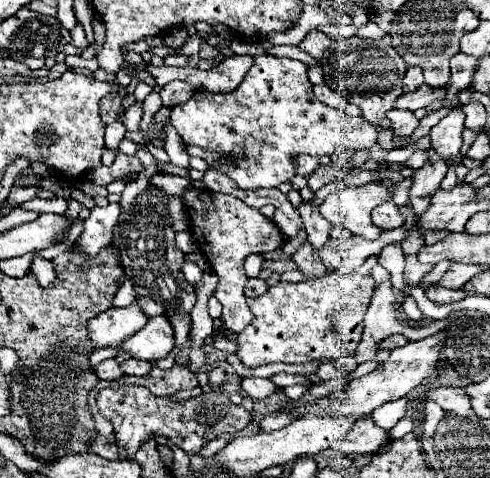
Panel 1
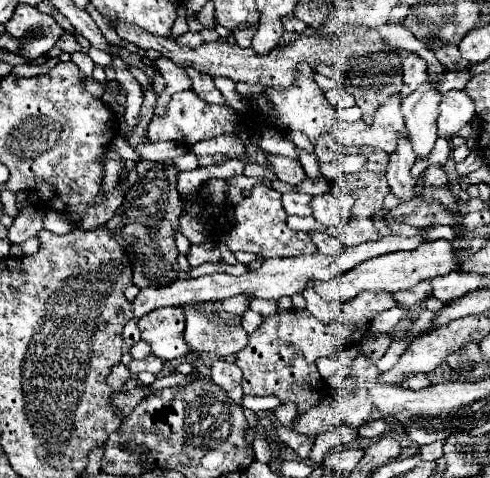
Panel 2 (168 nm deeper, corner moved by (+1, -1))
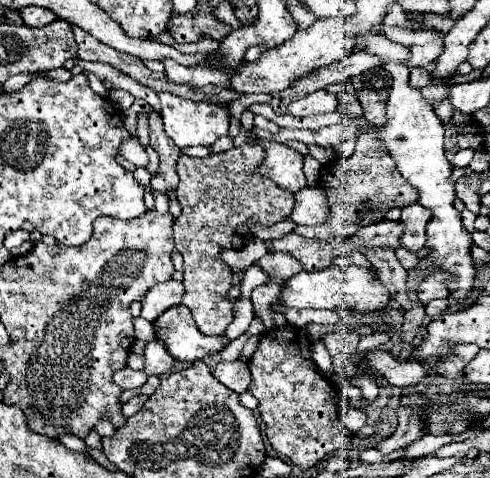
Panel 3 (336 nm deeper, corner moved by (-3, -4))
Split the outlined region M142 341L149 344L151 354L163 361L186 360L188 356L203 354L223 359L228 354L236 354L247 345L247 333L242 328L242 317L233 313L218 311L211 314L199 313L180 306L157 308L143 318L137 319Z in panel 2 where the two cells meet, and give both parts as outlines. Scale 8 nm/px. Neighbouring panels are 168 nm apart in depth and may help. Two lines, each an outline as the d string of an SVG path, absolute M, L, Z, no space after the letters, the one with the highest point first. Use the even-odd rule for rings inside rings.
M180 306L157 308L143 318L137 319L142 341L149 344L151 354L163 361L186 360L190 349L185 342L185 311Z
M188 307L185 311L185 342L190 356L203 354L223 359L236 354L247 345L247 333L242 328L242 317L218 311L199 313Z

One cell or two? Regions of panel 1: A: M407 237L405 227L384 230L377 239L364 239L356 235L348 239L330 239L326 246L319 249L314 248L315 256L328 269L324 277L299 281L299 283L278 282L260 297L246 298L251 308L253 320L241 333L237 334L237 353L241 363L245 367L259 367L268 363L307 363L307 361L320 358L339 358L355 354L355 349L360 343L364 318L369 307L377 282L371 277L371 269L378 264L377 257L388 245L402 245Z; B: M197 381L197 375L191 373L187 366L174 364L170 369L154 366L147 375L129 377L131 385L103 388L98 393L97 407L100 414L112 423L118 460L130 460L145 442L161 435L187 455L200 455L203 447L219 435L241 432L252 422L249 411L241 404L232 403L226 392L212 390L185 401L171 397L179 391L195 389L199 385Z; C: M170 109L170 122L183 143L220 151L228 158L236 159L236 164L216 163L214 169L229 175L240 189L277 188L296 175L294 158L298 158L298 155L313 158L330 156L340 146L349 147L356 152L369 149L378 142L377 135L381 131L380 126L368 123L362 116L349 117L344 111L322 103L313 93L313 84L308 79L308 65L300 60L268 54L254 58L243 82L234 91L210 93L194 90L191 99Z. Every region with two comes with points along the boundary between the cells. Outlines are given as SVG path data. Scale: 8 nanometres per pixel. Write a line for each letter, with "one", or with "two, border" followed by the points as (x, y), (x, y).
A: two, border (376, 258), (370, 256), (346, 274), (328, 271)
B: two, border (131, 385), (146, 386), (154, 394), (170, 396)
C: one

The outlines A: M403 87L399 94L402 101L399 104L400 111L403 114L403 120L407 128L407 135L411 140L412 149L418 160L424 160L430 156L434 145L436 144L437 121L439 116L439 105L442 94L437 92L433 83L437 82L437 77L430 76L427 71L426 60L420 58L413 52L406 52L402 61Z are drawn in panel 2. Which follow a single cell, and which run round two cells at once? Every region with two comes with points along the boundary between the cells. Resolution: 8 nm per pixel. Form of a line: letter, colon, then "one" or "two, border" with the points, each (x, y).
A: two, border (429, 75), (417, 88), (402, 98)

